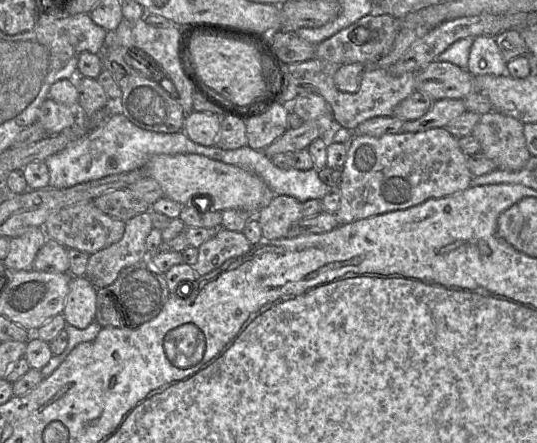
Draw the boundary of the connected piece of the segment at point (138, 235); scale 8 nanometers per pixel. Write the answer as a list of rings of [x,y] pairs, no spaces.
[[[150,211],[137,214],[127,220],[124,235],[118,242],[89,256],[85,277],[96,289],[112,284],[124,268],[148,257],[145,241],[152,229],[153,224]]]

